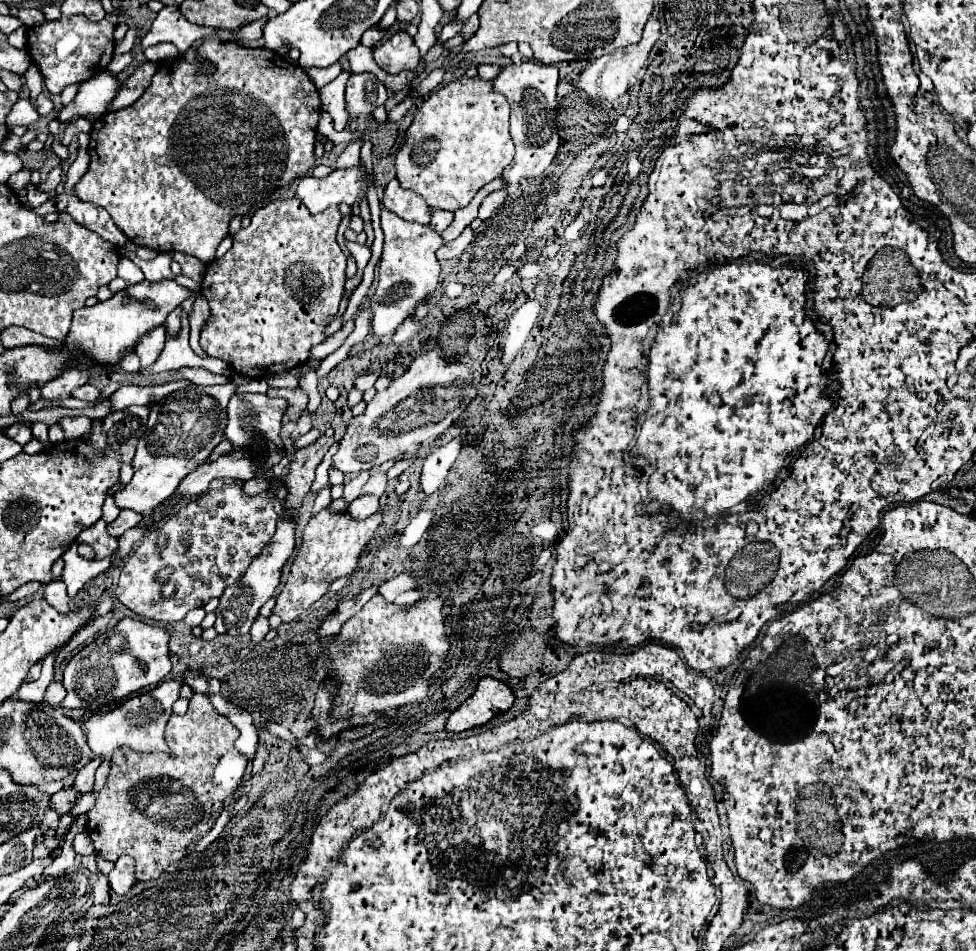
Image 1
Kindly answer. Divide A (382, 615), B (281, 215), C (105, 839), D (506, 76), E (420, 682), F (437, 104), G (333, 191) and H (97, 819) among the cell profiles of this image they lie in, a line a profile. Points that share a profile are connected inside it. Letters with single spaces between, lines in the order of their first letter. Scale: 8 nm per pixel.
A E
B
C H
D
F
G

